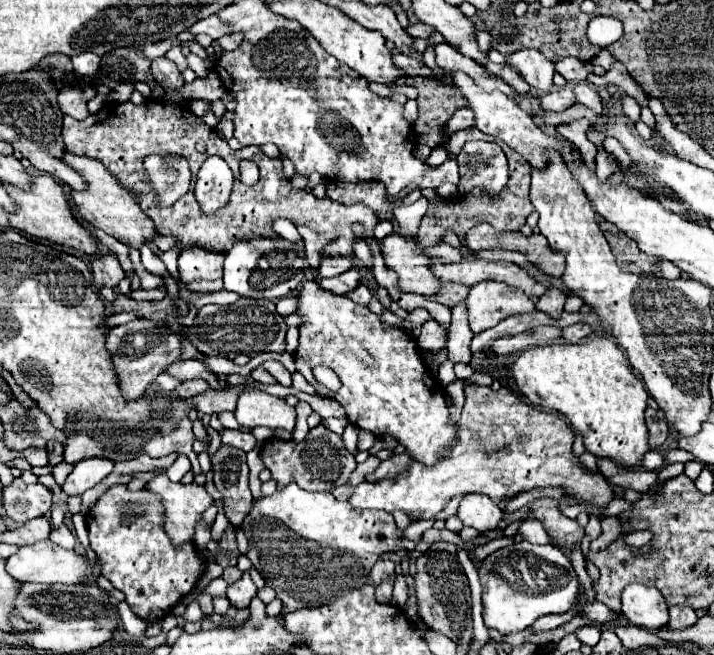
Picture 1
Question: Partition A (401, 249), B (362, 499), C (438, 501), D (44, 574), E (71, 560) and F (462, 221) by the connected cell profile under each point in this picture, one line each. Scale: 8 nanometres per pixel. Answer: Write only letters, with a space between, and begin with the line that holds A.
A
B C
D E
F

